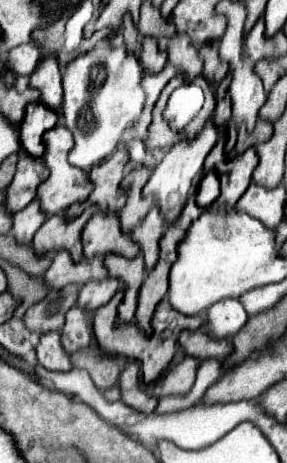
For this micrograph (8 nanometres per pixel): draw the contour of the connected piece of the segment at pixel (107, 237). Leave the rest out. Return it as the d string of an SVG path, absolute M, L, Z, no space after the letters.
M103 210L95 212L91 220L85 224L83 234L83 256L87 260L95 256L107 256L107 252L121 254L125 258L135 258L139 254L139 246L123 234L119 228L119 214L107 214Z

